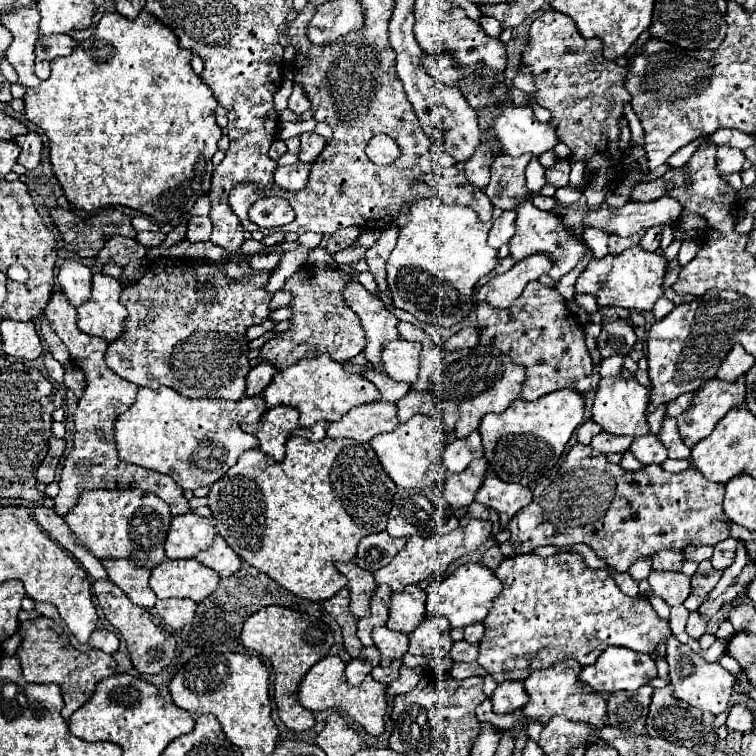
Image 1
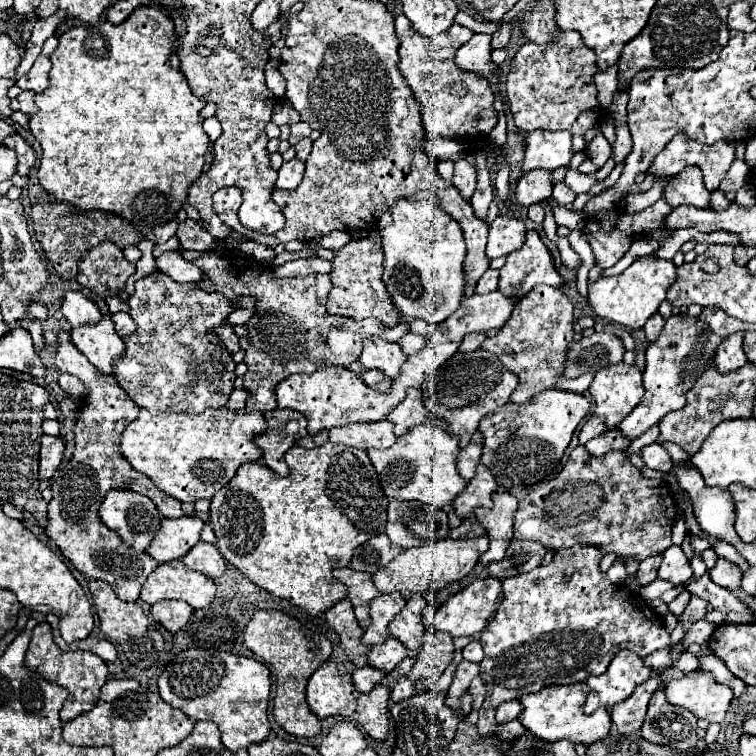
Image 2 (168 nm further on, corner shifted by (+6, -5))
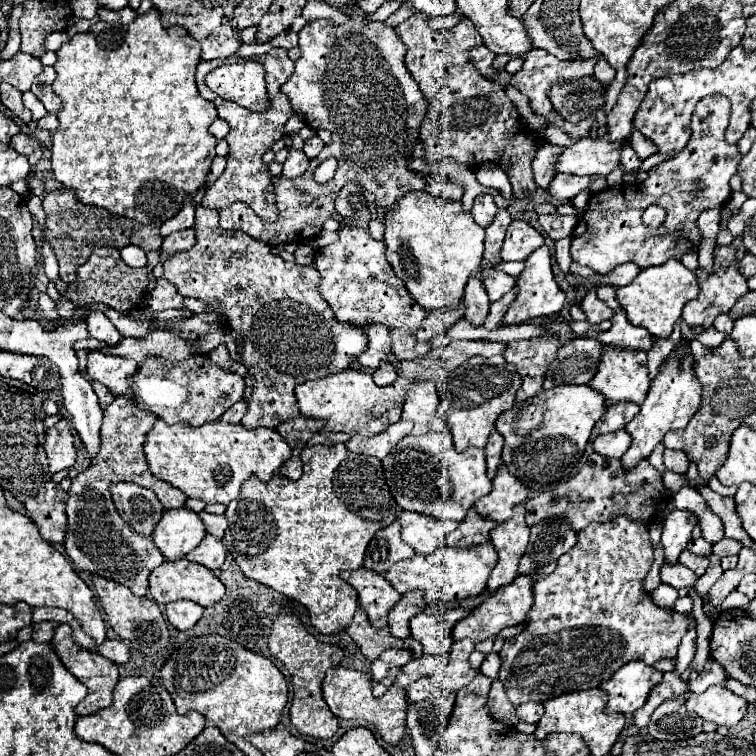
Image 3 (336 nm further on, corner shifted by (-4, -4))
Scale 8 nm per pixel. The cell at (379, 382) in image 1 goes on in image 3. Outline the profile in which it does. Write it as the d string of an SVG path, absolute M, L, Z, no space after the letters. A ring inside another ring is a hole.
M384 360L382 364L380 364L380 368L378 370L374 370L374 382L378 384L378 386L390 386L396 378L398 378L398 372L396 372L396 368L388 362L388 360Z

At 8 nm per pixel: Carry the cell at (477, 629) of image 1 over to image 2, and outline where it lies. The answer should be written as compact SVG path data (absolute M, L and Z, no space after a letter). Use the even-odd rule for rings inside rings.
M472 641L470 645L464 647L464 659L466 661L472 661L472 663L480 663L484 657L484 651L482 651L482 645L478 641Z

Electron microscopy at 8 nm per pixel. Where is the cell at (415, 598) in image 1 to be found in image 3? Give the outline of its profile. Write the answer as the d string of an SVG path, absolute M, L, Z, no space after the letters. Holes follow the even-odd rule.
M463 608L446 609L441 618L420 612L410 620L410 634L424 648L424 654L444 654L452 648L452 629L469 614Z

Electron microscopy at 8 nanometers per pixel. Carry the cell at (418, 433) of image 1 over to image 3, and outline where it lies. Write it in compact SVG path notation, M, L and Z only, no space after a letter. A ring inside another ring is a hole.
M448 430L428 432L418 438L402 438L398 448L388 458L384 458L382 464L390 492L400 508L420 514L432 514L440 520L464 520L474 502L492 486L486 476L484 450L468 448L464 452L456 452L452 434Z

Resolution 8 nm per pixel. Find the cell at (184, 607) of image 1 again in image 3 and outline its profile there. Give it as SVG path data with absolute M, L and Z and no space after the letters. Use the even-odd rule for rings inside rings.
M178 600L178 602L166 604L168 622L182 632L190 630L202 618L202 612L204 612L204 608L200 604L194 604L188 600Z

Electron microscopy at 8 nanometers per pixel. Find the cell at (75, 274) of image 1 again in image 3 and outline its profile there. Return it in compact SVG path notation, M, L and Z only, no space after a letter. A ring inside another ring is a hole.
M90 310L86 316L86 324L88 324L88 332L92 338L98 338L106 344L118 344L120 342L120 332L116 330L116 326L98 310Z

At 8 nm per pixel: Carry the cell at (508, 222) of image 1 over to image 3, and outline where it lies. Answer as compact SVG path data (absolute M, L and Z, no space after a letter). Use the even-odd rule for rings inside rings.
M512 220L506 238L500 250L502 260L526 260L530 252L536 250L536 246L544 244L544 236L532 228L526 220Z

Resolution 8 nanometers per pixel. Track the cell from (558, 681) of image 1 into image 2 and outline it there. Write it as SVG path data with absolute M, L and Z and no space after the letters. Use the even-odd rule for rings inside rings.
M574 683L574 685L554 685L554 687L546 687L538 693L526 695L520 699L520 703L524 705L524 711L520 713L518 721L524 725L526 731L534 733L538 739L546 741L546 743L554 743L560 739L568 739L574 745L592 745L604 737L608 737L610 733L610 713L606 707L596 709L592 715L584 713L584 703L588 697L590 689L586 683Z

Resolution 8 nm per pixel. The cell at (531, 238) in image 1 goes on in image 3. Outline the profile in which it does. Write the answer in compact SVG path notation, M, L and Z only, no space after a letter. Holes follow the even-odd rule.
M540 246L536 248L526 260L524 260L524 270L522 274L516 278L516 298L510 304L504 322L502 324L522 324L528 318L540 318L540 316L550 316L562 310L564 302L566 302L566 292L556 284L554 274L552 274L552 264L550 264L550 250L548 246Z

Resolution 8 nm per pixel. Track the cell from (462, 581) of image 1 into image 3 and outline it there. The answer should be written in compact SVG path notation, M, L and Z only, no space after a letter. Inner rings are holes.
M516 576L514 582L500 586L494 594L490 594L480 606L476 606L466 618L458 620L454 626L454 640L470 638L472 642L482 642L486 638L494 638L502 628L522 624L526 620L526 614L532 606L532 578L530 576Z

